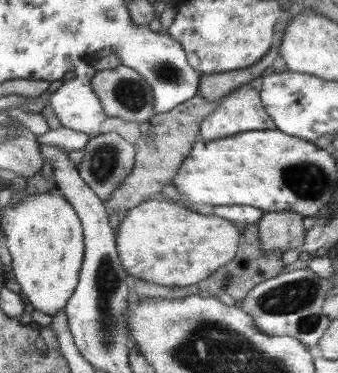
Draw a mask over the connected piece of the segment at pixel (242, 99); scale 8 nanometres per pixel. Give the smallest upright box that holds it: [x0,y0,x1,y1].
[199,84,276,141]

